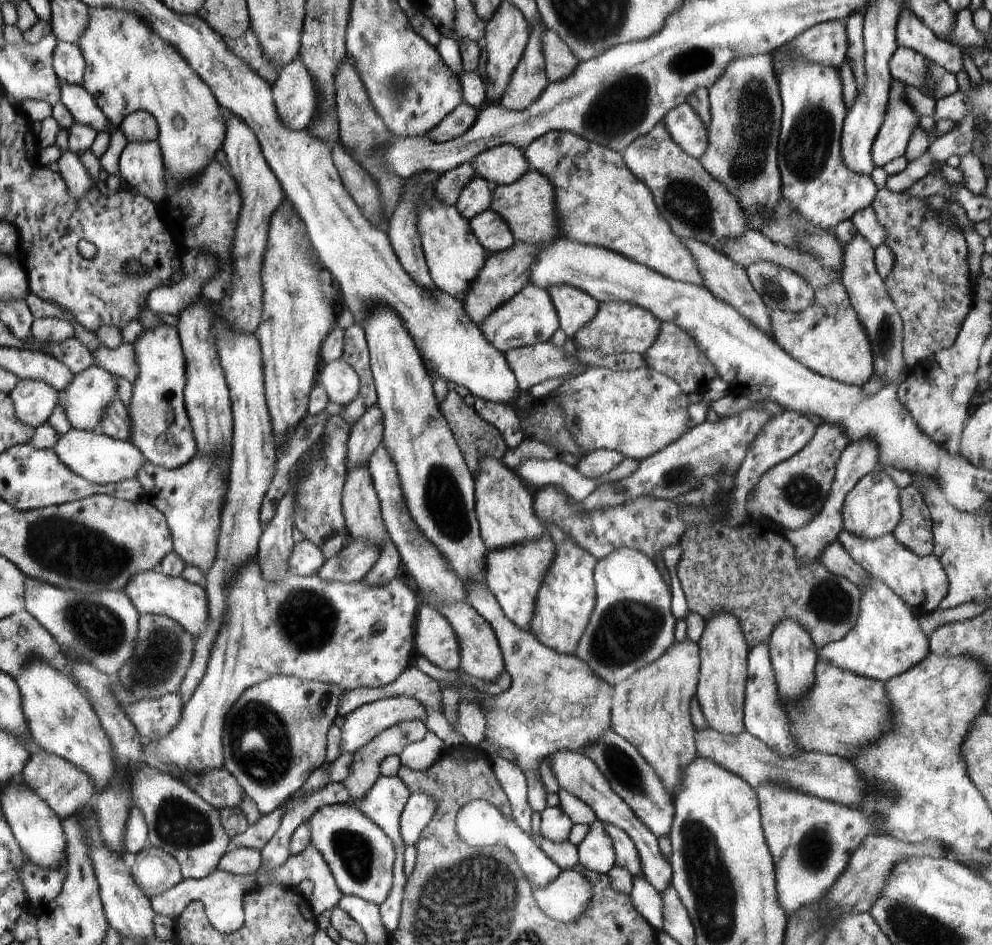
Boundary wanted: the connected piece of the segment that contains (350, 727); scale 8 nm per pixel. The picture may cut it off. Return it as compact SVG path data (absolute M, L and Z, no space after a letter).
M388 697L365 704L344 719L341 726L341 754L355 753L359 748L368 744L377 734L401 722L420 721L426 725L427 716L426 707L414 697Z

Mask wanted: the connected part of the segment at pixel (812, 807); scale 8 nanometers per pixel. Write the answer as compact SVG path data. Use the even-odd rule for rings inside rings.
M772 783L754 790L764 838L776 871L778 900L786 916L822 900L838 876L847 869L848 861L862 839L870 835L882 836L877 819L864 816L858 809Z

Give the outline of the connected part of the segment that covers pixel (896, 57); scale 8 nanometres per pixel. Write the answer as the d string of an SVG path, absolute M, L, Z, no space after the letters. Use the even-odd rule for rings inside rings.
M899 47L894 52L889 63L890 73L893 79L902 80L905 85L912 86L924 92L926 88L926 76L928 76L928 64L926 58L911 50L910 48Z

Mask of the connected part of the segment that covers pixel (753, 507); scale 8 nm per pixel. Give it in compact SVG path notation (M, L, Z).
M828 423L818 425L814 436L798 454L773 466L760 477L753 488L753 498L748 501L751 520L762 524L762 519L770 519L786 531L809 523L822 510L835 479L837 460L848 445L848 437L839 427Z

